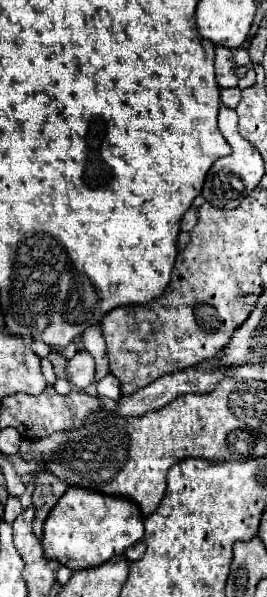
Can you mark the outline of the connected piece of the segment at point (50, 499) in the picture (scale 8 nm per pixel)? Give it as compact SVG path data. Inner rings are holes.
M36 472L36 482L34 482L34 494L32 502L36 504L36 518L34 518L34 534L42 538L42 528L44 520L58 502L58 498L68 490L68 484L64 480L56 480L50 472Z

